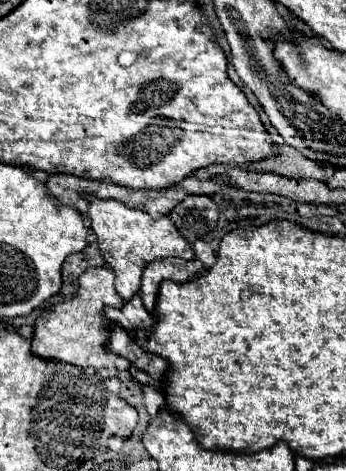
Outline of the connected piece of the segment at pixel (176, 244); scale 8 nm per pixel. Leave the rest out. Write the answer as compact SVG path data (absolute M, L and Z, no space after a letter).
M84 196L84 198L88 200L88 216L92 222L90 226L98 238L100 254L114 270L116 292L124 300L130 300L138 292L140 276L148 262L154 262L158 258L168 258L168 256L176 256L176 258L184 258L184 260L194 258L194 250L178 234L178 230L168 220L168 216L152 218L152 216L144 214L142 210L128 208L116 200L98 200L94 196Z

